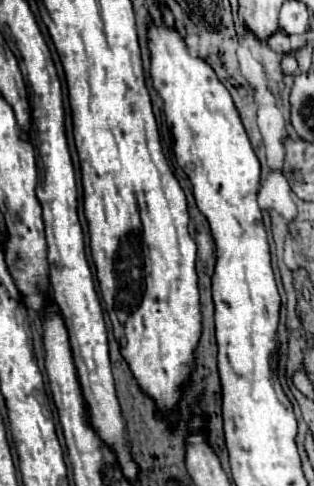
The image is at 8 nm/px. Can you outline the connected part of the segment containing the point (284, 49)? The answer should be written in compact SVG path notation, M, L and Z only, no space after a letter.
M280 31L268 39L268 47L270 47L274 53L282 53L282 55L290 55L290 53L292 53L290 39L288 39L284 33L280 33Z

